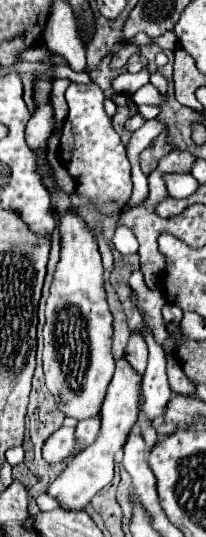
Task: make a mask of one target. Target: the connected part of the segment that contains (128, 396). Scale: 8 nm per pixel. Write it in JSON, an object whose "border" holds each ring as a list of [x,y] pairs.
{"border":[[[121,358],[121,360],[117,360],[117,368],[115,368],[113,380],[107,390],[107,400],[103,402],[103,408],[101,408],[101,430],[99,430],[95,442],[87,448],[87,452],[81,452],[79,456],[75,456],[75,460],[71,460],[71,464],[67,464],[63,474],[47,488],[47,492],[51,496],[59,498],[63,508],[71,508],[71,510],[85,508],[91,502],[91,498],[105,484],[111,482],[115,454],[117,454],[117,450],[123,448],[123,440],[127,438],[127,432],[137,422],[137,404],[139,404],[139,376],[129,366],[129,362],[125,358]]]}

